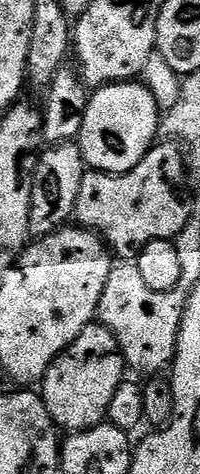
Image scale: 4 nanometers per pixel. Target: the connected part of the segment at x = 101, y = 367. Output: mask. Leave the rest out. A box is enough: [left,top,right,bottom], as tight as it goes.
[39,321,127,432]

